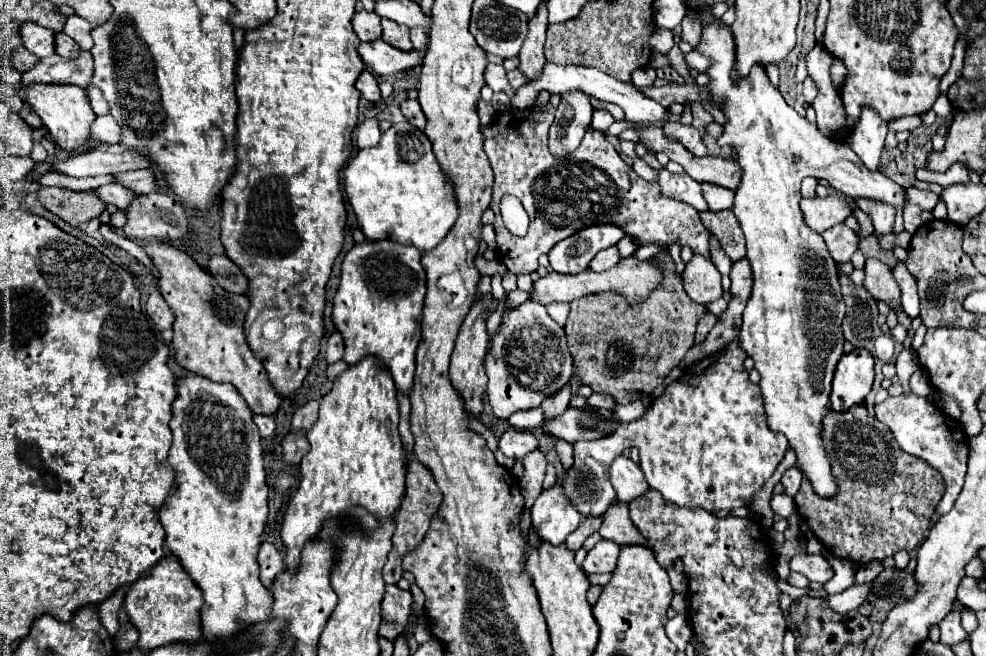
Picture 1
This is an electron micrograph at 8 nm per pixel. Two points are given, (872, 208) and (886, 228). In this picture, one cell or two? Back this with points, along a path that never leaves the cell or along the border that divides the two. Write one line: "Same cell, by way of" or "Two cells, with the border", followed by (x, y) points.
Same cell, by way of (879, 218)

